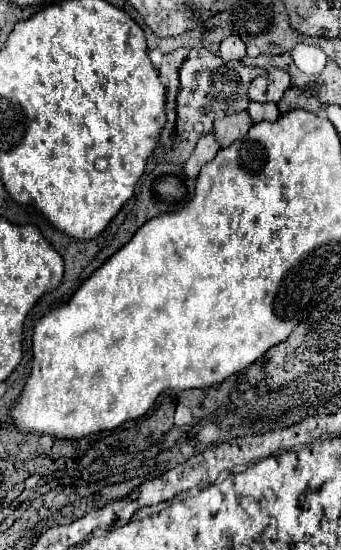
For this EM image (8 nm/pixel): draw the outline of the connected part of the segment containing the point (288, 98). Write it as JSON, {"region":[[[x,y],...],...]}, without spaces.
{"region":[[[290,86],[284,94],[284,98],[278,102],[278,110],[280,110],[280,114],[286,114],[290,110],[306,110],[306,112],[318,114],[322,110],[322,106],[310,94],[302,92],[300,88]]]}

